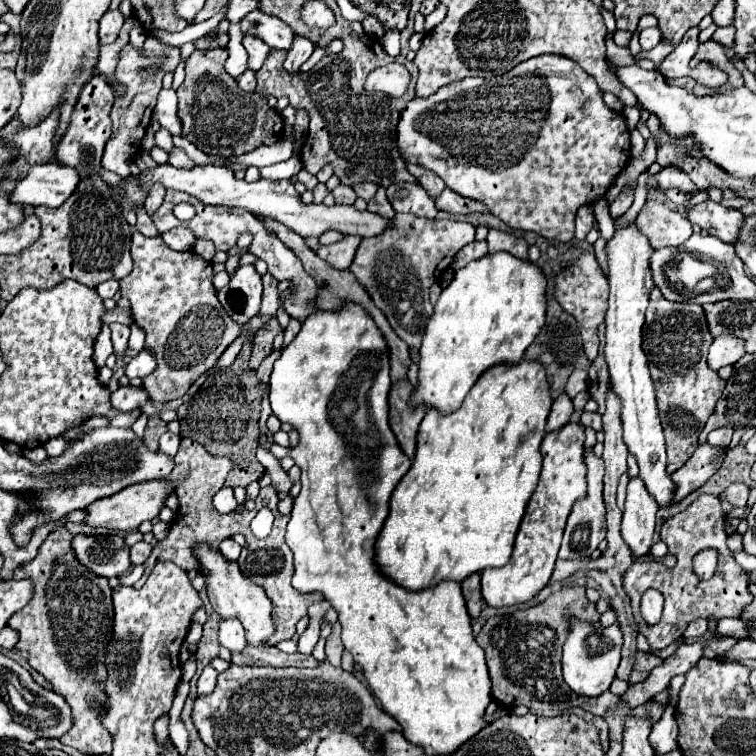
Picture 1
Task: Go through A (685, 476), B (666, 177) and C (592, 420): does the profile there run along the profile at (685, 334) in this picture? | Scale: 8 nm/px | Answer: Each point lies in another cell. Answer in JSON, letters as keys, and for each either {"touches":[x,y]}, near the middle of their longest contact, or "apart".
{"A":{"touches":[686,461]},"B":"apart","C":"apart"}

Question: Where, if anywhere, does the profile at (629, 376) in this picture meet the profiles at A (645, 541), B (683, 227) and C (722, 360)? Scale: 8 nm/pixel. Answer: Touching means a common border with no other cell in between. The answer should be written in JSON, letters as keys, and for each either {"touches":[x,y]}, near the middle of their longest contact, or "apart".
{"A":{"touches":[649,492]},"B":{"touches":[642,235]},"C":"apart"}

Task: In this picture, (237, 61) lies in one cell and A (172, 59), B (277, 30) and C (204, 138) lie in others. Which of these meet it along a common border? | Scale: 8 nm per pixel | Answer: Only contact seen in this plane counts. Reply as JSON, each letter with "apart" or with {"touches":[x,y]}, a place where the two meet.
{"A":"apart","B":{"touches":[241,29]},"C":{"touches":[225,68]}}

